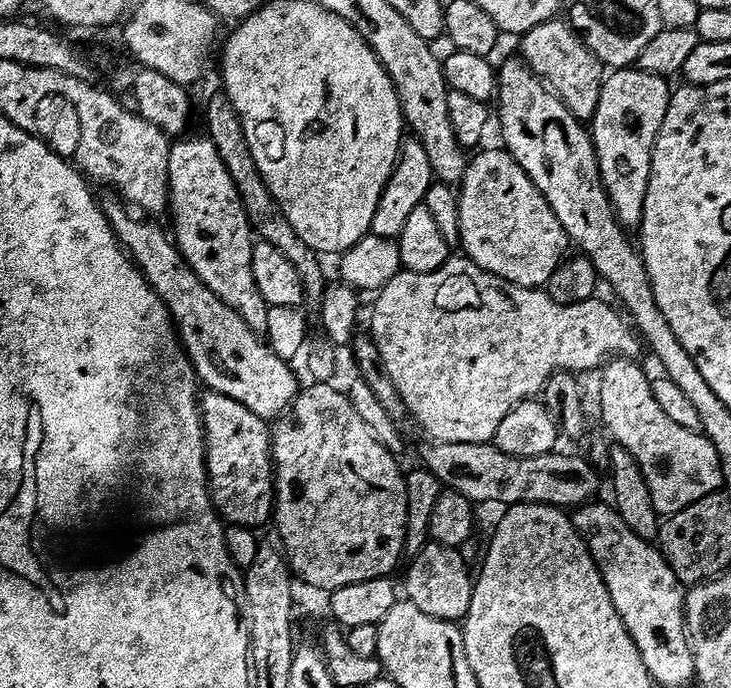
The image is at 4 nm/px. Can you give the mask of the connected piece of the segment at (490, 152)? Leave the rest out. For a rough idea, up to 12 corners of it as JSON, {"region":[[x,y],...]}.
{"region":[[507,150],[452,189],[455,255],[539,285],[558,215]]}

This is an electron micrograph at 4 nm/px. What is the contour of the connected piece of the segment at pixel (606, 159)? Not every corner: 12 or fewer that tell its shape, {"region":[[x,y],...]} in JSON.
{"region":[[604,77],[590,135],[619,231],[643,241],[669,81]]}

